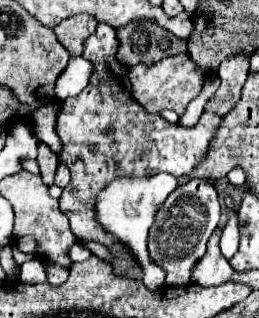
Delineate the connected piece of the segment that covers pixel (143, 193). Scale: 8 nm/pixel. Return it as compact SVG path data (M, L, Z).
M154 175L150 179L118 179L114 183L110 183L106 187L106 191L102 191L102 197L98 197L96 203L96 215L98 221L110 231L114 233L124 245L128 245L132 249L132 253L136 255L136 259L140 261L142 269L144 269L144 283L146 287L158 289L164 287L166 283L166 273L162 271L162 267L154 265L150 261L148 255L148 231L156 221L156 213L160 211L162 203L166 201L166 197L176 191L180 187L180 181L176 175Z

